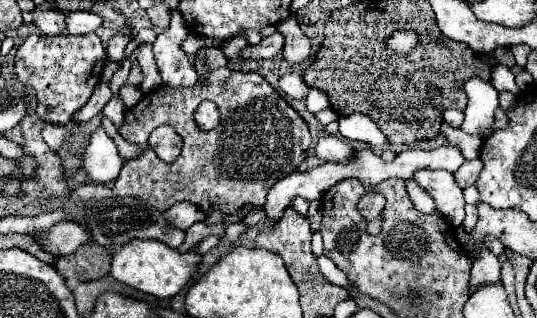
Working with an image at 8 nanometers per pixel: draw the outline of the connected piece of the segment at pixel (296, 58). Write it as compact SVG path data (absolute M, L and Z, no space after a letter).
M294 16L282 20L276 28L278 28L278 32L282 32L284 38L286 38L282 56L284 56L284 60L286 60L288 64L300 64L300 62L304 62L306 58L310 58L310 46L312 46L312 44L310 44L310 38L304 36L304 32L300 30L298 22L294 20Z

